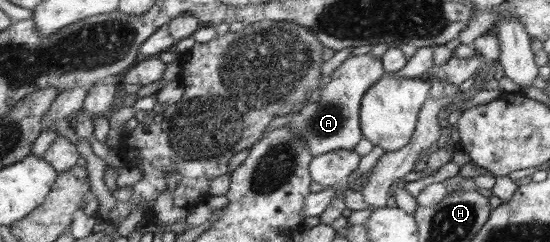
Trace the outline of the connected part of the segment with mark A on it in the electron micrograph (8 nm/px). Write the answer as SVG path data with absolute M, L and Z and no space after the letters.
M372 54L348 57L333 71L331 81L320 88L320 99L316 103L308 103L304 108L297 109L286 126L304 139L314 157L338 149L354 149L364 138L359 121L362 97L385 73L381 58Z

